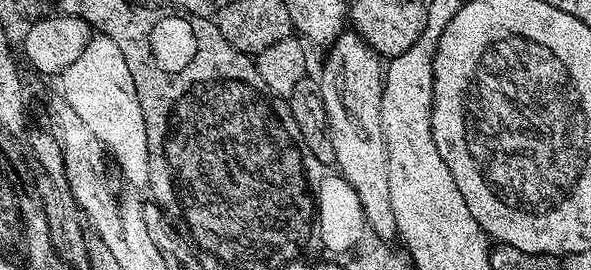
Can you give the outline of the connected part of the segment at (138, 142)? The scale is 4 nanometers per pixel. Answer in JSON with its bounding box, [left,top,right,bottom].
[61,36,149,188]

